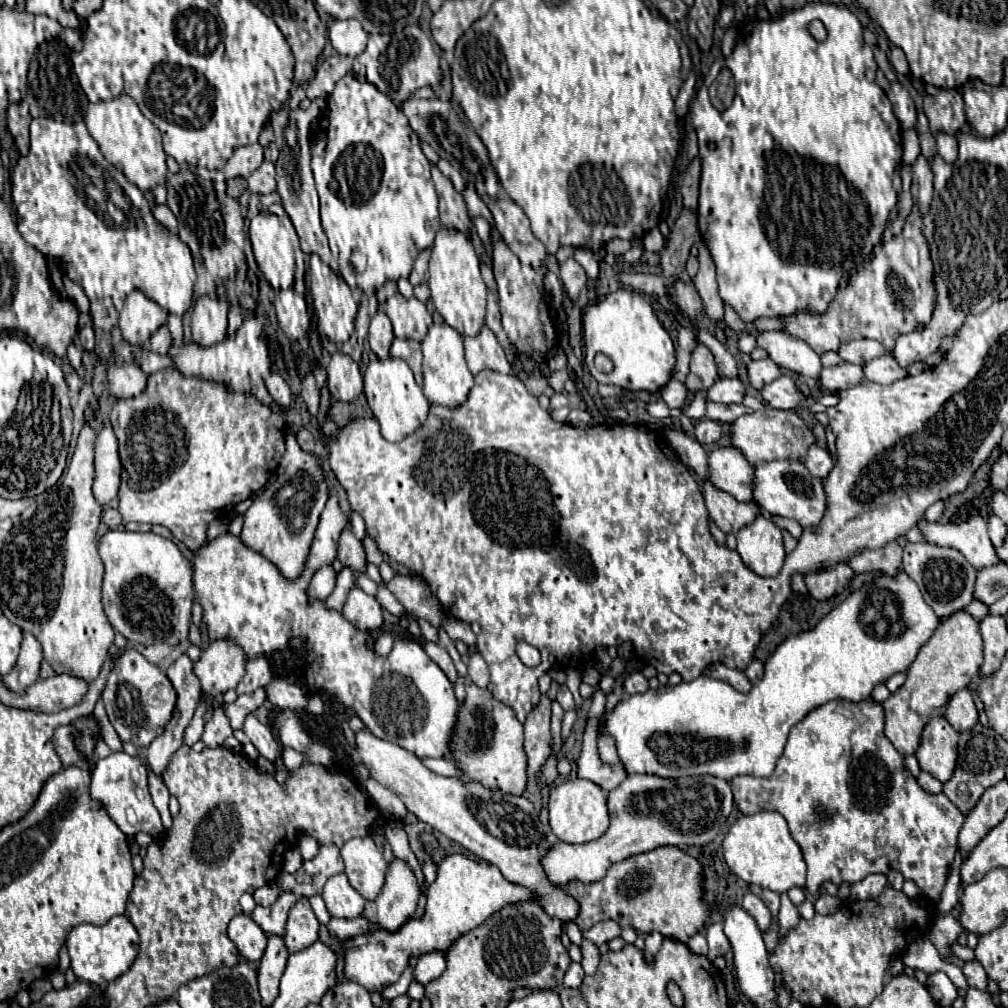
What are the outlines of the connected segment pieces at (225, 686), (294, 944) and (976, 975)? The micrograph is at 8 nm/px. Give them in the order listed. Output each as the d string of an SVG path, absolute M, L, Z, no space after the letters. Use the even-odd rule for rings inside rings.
M217 639L195 663L195 675L201 679L203 691L215 697L237 687L245 675L245 663L247 655L233 639Z
M301 897L289 911L287 927L285 927L285 943L291 953L301 951L317 941L319 921L309 905L307 897Z
M975 959L973 961L967 961L965 967L963 967L963 975L967 977L969 987L987 991L987 973L983 971L983 965L979 961L975 961Z

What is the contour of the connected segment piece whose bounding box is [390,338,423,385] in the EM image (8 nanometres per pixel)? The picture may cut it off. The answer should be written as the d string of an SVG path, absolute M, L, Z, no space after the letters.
M395 338L390 348L390 355L395 358L403 359L403 361L411 367L411 371L415 373L415 381L417 381L419 385L423 383L423 355L420 343Z

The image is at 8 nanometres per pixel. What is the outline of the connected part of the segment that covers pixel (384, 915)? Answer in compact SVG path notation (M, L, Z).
M393 859L387 869L385 885L375 899L377 923L381 929L397 931L407 919L413 917L419 899L419 883L403 859Z

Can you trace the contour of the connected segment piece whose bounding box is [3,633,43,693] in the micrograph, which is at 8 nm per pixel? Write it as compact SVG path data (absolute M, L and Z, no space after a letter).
M25 633L17 665L13 667L11 673L3 675L5 687L9 691L15 691L15 693L27 691L27 687L39 679L39 665L41 665L41 661L43 661L43 653L41 653L39 641L33 635Z

